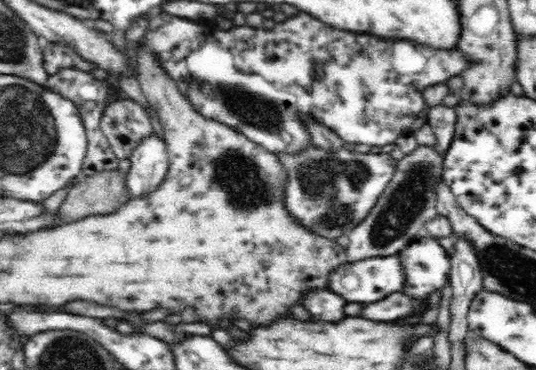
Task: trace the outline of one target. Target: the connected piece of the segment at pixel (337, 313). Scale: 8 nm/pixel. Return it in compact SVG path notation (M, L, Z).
M309 289L302 305L306 310L318 319L318 321L337 322L348 317L345 314L345 306L348 301L344 300L336 292L322 291L321 289Z

